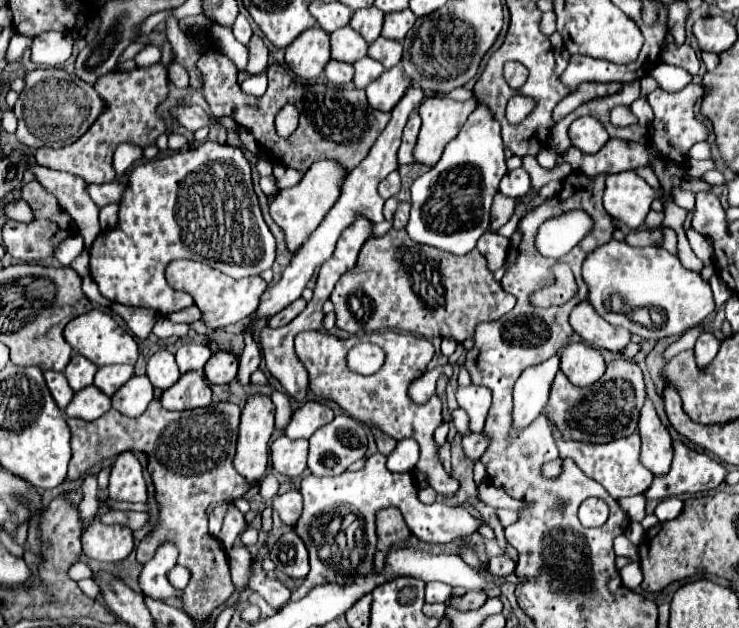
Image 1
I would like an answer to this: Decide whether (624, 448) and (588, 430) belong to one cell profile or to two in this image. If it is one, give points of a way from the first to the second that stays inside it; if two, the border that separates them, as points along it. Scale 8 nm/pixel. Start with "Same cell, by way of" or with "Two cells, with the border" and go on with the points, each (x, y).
Two cells, with the border (552, 427), (556, 428), (557, 432), (560, 432), (560, 435), (565, 440), (592, 445), (605, 445), (609, 442), (632, 436), (637, 432)

